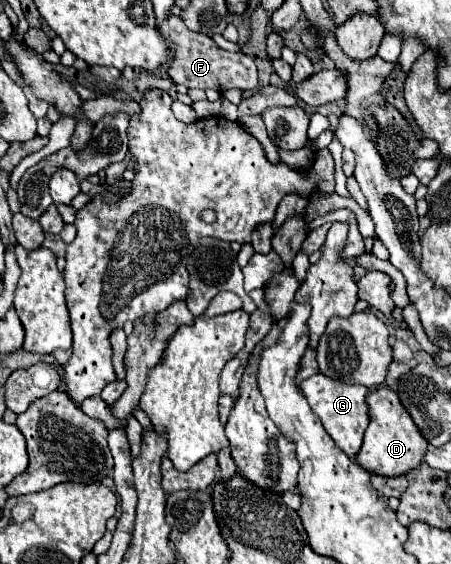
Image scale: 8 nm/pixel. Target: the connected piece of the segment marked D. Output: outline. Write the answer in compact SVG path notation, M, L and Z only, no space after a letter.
M387 385L377 387L367 395L367 411L369 411L369 427L365 429L363 445L357 455L357 463L373 473L379 475L403 475L409 469L417 467L417 463L423 459L427 451L427 441L413 423L409 411L401 405L399 395L391 391Z

